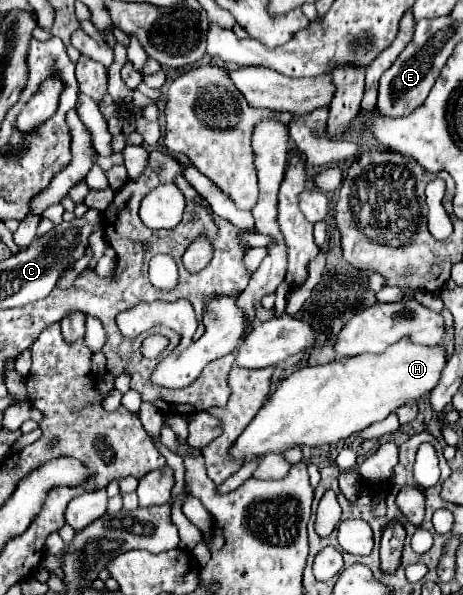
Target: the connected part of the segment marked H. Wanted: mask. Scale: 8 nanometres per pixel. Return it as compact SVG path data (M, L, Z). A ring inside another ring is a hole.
M402 338L382 354L360 354L322 366L300 368L280 382L276 392L230 446L230 460L260 460L296 446L324 446L344 440L384 420L410 400L430 394L438 386L444 366L446 354L440 346L426 348Z

